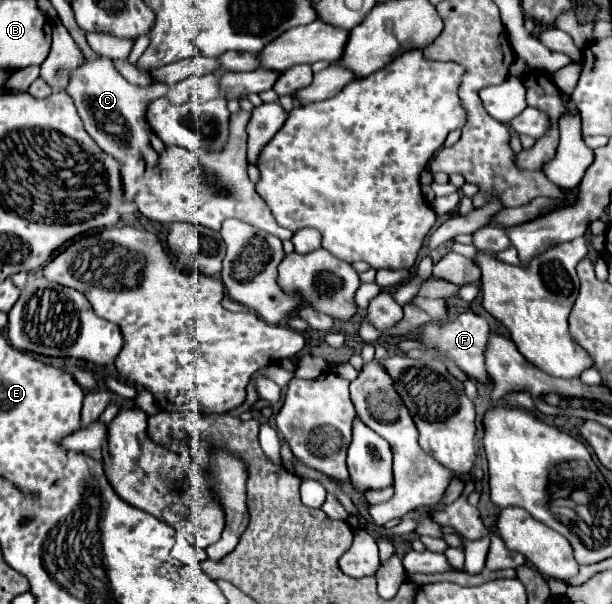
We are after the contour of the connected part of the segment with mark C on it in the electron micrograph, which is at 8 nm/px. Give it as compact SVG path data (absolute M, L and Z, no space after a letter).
M99 56L95 60L87 58L85 64L81 64L81 68L75 68L71 72L65 92L73 98L75 108L91 138L107 154L111 154L121 164L125 164L127 160L141 158L141 148L149 144L149 132L145 130L141 118L145 116L149 102L167 94L169 88L171 86L167 84L153 84L149 88L133 86L117 72L117 68L109 58Z

